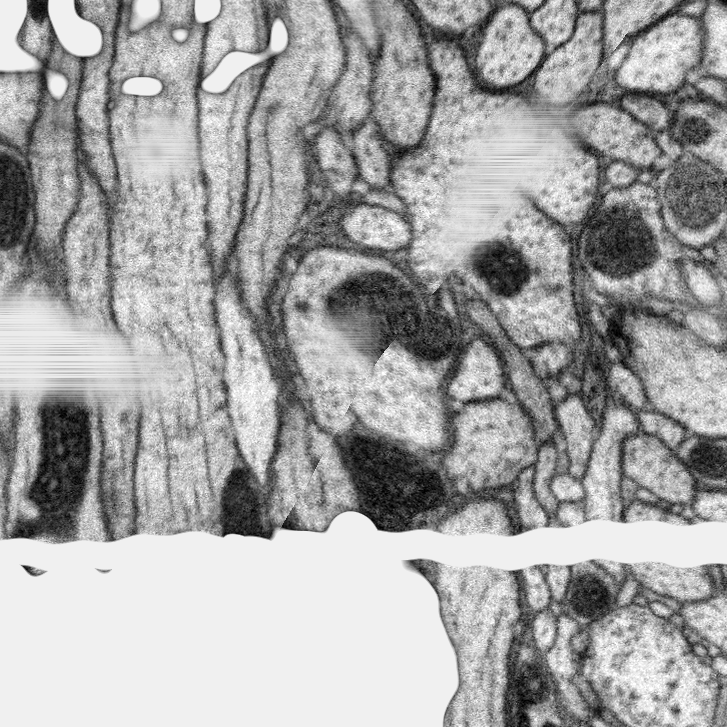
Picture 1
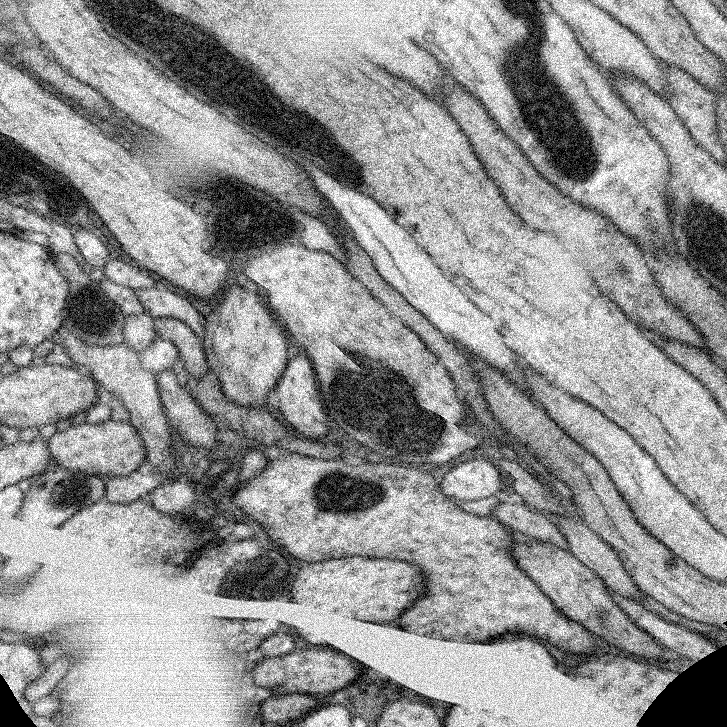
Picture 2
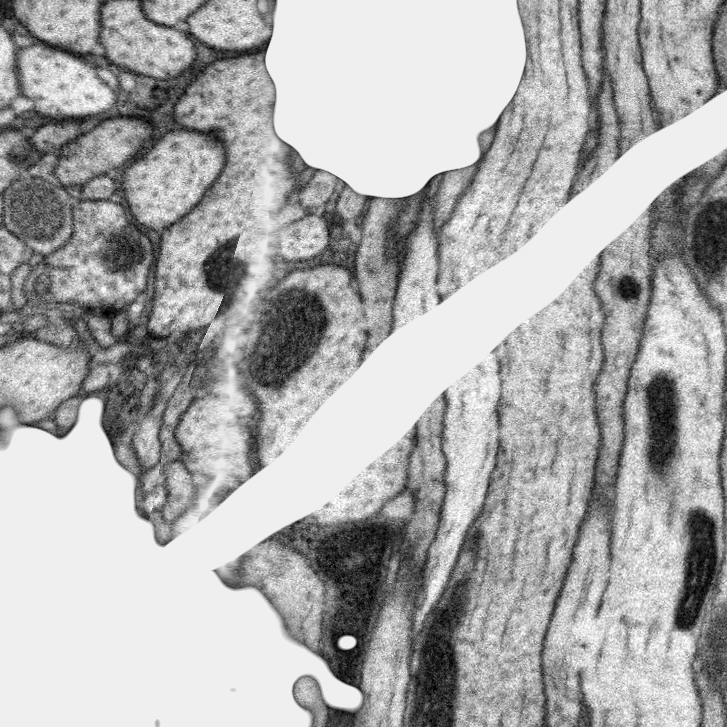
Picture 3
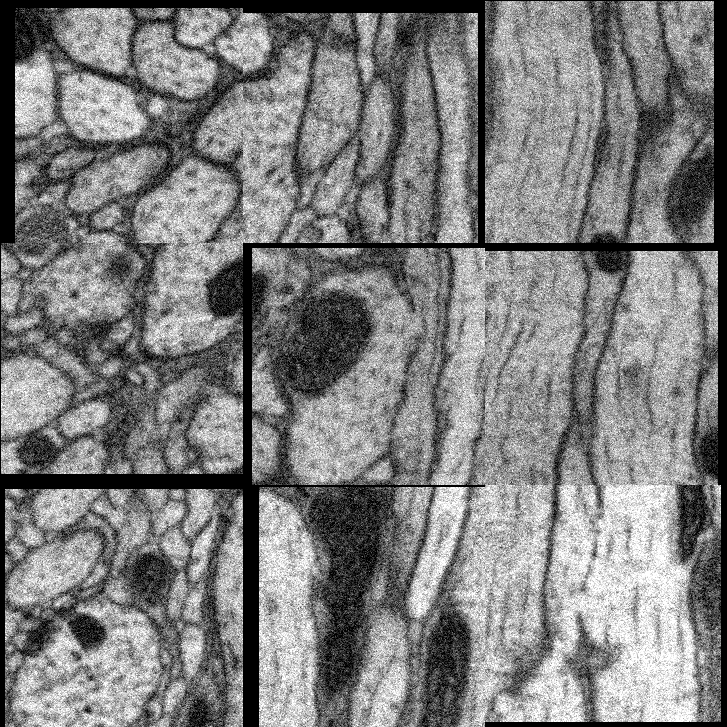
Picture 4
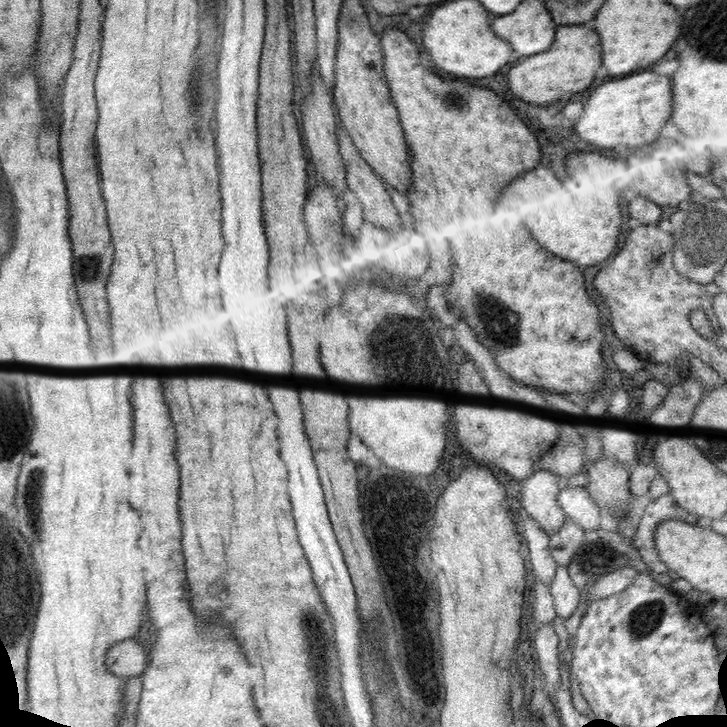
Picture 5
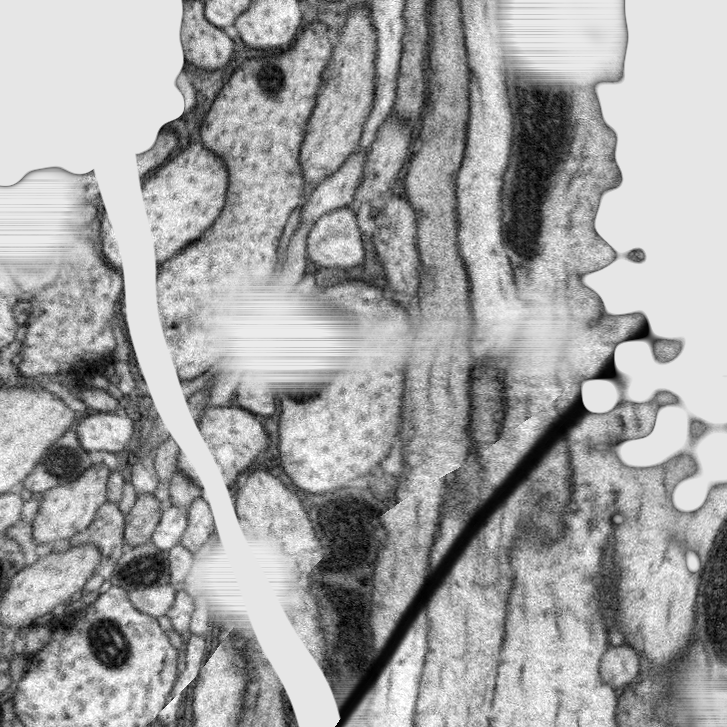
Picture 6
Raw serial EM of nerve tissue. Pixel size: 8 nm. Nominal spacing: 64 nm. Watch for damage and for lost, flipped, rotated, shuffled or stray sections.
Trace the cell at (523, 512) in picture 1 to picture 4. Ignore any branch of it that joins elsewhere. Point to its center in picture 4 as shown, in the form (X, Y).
(202, 547)

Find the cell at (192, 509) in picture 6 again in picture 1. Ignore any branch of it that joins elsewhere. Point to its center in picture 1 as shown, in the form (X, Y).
(545, 465)

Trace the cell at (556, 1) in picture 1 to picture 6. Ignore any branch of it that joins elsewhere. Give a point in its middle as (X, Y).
(223, 2)

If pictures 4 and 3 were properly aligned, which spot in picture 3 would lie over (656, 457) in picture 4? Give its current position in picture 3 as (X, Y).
(679, 479)

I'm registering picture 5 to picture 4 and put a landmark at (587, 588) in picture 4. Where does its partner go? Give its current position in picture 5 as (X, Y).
(142, 582)

